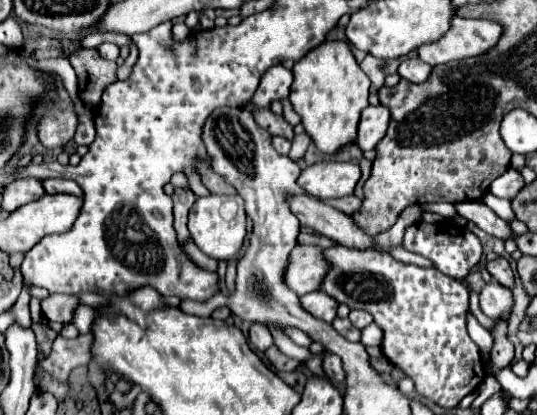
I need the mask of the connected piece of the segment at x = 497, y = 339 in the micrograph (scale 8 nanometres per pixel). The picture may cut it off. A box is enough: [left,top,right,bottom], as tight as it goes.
[488,320,514,374]

